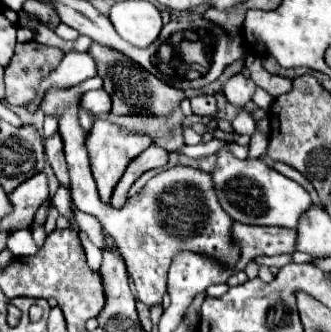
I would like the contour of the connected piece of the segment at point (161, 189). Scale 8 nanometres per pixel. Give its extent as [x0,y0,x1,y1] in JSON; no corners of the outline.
[42,77,238,307]

